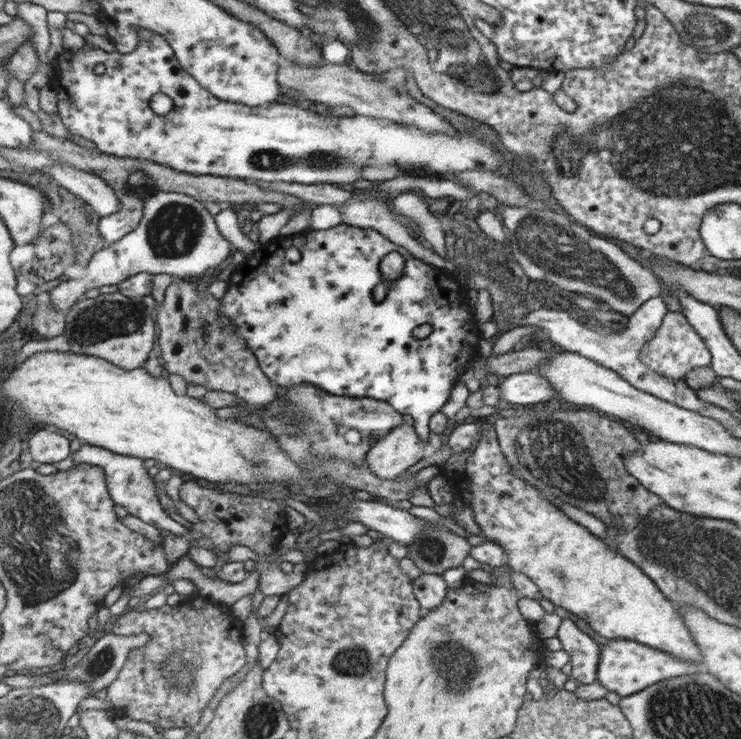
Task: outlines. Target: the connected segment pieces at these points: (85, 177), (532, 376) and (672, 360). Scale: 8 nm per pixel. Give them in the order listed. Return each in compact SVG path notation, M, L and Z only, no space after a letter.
M53 163L45 171L50 180L89 204L101 217L119 212L120 192L95 174L77 169L69 163Z
M521 372L500 378L500 400L511 406L536 406L555 397L556 390L535 372Z
M667 311L656 333L640 348L640 361L648 369L662 377L683 379L683 375L695 366L710 366L710 354L701 337L693 330L679 311Z

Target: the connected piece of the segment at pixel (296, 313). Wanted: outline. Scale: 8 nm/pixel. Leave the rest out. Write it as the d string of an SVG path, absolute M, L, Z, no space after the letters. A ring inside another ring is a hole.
M339 223L327 230L305 230L302 234L295 234L295 236L289 237L281 234L277 239L272 239L269 243L260 245L260 248L246 258L233 271L232 276L229 278L229 283L228 291L222 298L224 306L220 310L223 324L226 327L231 327L240 337L244 338L247 346L256 354L263 372L275 385L279 387L292 387L299 383L309 384L309 382L313 382L317 388L325 388L327 392L333 392L335 396L367 397L382 400L382 402L389 404L389 406L395 409L396 412L409 414L412 417L415 434L421 440L428 440L428 434L430 433L428 430L428 420L435 415L435 412L439 412L439 408L447 402L449 390L455 384L455 378L461 376L464 370L469 369L469 366L461 366L459 364L463 352L465 352L465 360L469 360L469 356L473 356L473 352L477 356L477 346L475 344L479 342L479 332L473 326L473 322L469 320L469 309L466 305L467 288L459 283L448 267L438 269L427 266L427 264L414 258L408 249L404 249L401 245L393 244L393 241L387 240L381 233L373 229L364 229ZM289 242L296 244L298 247L300 258L297 262L289 263L285 259L283 252ZM395 250L405 261L403 272L401 272L399 278L386 284L384 296L377 299L376 287L382 282L379 262L385 254ZM421 324L429 324L431 326L426 331L427 338L421 338L421 340L411 338L409 336L411 330L415 326L421 326Z

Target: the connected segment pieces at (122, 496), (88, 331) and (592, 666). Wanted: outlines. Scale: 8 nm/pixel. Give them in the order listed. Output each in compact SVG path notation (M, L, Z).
M84 442L81 443L81 447L77 451L71 454L71 458L76 464L96 464L100 466L107 476L112 499L116 504L124 506L131 515L135 515L148 525L152 525L154 529L161 529L165 533L171 533L177 537L192 533L192 528L185 528L179 522L175 522L171 515L163 510L155 491L155 481L145 469L143 459L117 454L108 448L93 446Z
M115 293L99 294L95 298L82 298L65 312L69 350L85 356L95 356L125 370L141 368L149 360L157 339L156 313L138 297Z
M561 619L561 624L557 628L555 637L559 639L563 651L569 655L569 665L571 665L571 678L578 685L592 684L595 681L595 670L599 668L597 658L599 648L597 644L585 636L571 620Z

